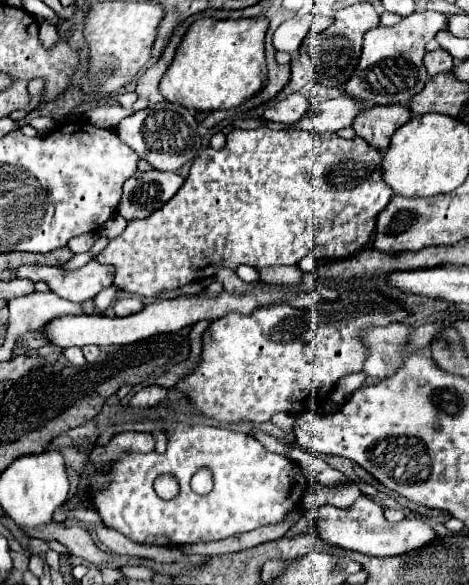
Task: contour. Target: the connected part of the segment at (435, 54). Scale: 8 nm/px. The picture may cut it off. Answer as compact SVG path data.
M443 49L427 53L423 63L425 63L425 69L427 69L427 73L431 77L439 75L439 73L449 73L453 69L453 57L447 51L443 51Z

